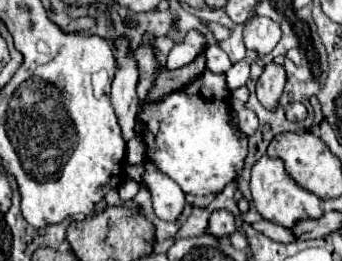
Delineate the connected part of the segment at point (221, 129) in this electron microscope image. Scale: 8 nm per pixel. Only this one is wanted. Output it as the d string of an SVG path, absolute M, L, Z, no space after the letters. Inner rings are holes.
M143 35L143 43L133 51L133 59L139 67L139 121L143 123L145 161L151 161L161 173L169 175L183 193L209 195L221 193L223 187L237 179L247 157L247 135L233 125L231 119L231 91L223 73L205 69L185 89L163 95L159 101L149 101L147 95L161 73L161 65L155 57L155 49L149 35Z

